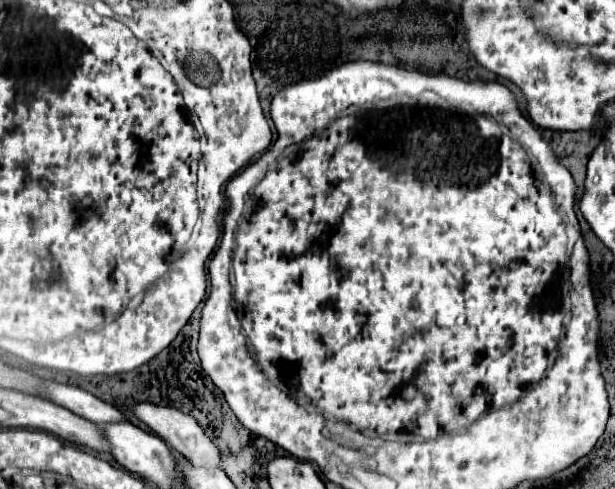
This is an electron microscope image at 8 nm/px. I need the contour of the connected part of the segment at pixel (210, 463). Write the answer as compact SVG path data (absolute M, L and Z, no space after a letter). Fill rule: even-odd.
M148 402L136 404L132 410L154 434L158 434L166 444L170 444L174 450L178 450L182 456L186 456L194 466L204 466L210 470L224 470L218 446L204 434L204 430L198 426L198 422L192 416L182 414L176 408L164 408L164 406L156 406L156 404L148 404Z

